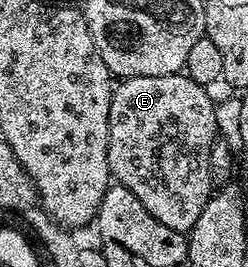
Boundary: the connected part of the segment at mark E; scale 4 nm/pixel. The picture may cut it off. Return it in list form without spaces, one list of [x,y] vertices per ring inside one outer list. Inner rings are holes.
[[[183,73],[129,77],[120,80],[111,91],[109,107],[109,167],[112,178],[123,185],[153,215],[161,219],[165,227],[184,235],[190,234],[193,223],[205,211],[205,203],[211,197],[211,149],[217,140],[219,128],[215,118],[216,102],[204,86],[193,83]]]

